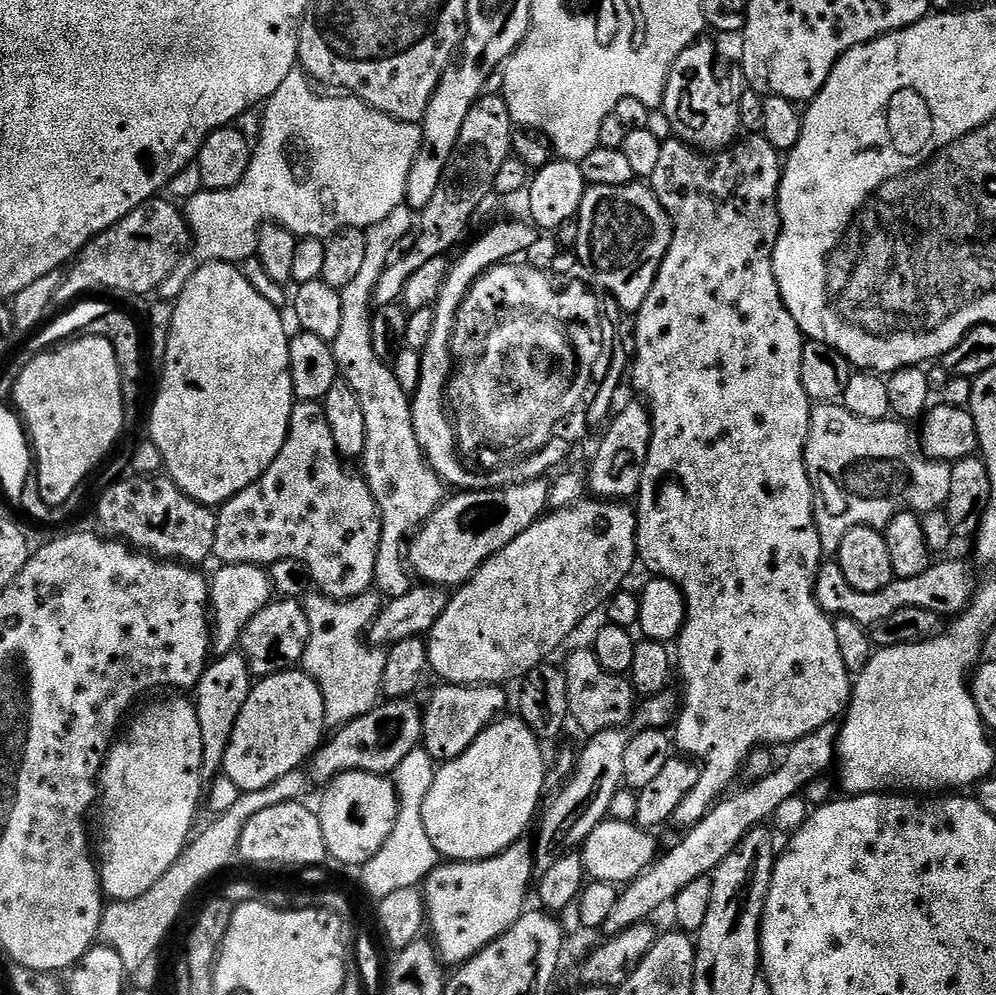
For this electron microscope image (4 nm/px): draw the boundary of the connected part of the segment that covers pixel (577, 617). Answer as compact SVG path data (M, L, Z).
M585 498L569 508L558 508L534 521L525 532L518 534L510 546L506 546L498 554L494 554L485 564L478 569L467 584L459 589L457 596L449 599L442 618L433 626L431 632L427 633L426 643L428 646L428 663L431 671L436 671L441 676L440 680L449 685L507 685L507 680L519 681L530 670L534 670L539 664L549 659L551 652L556 652L568 640L568 635L587 618L591 612L596 612L605 607L608 599L618 591L620 584L632 572L632 567L637 567L638 553L636 551L636 513L627 503L609 502L599 498Z

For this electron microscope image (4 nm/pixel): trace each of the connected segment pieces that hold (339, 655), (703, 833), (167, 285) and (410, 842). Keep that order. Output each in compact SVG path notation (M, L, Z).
M323 594L312 595L305 595L302 600L312 635L304 651L302 668L322 690L325 702L360 700L357 708L329 706L326 710L325 725L349 724L361 712L368 712L376 707L382 696L380 687L382 670L386 670L386 652L383 647L367 643L364 637L368 625L378 611L378 604L368 594L355 596L353 600L333 600L331 596Z
M839 723L818 726L818 730L787 745L785 752L788 753L785 754L784 761L781 764L779 761L767 776L751 781L744 786L748 788L741 792L733 791L713 804L699 822L683 833L684 837L665 856L664 853L657 855L656 861L645 872L638 874L638 878L634 878L629 884L623 885L610 918L606 918L603 935L611 938L630 926L645 923L652 918L648 916L654 915L659 908L667 909L676 899L676 895L685 886L690 886L690 882L703 876L711 877L722 858L726 858L726 854L730 854L730 850L734 850L734 846L738 846L738 842L742 842L742 838L746 838L750 830L767 825L775 817L782 802L801 795L805 791L803 788L811 789L831 764L833 767L837 759L836 743L839 741Z
M293 70L290 74L286 74L286 78L282 78L282 86L278 86L278 90L274 90L274 94L263 105L260 136L256 139L254 147L251 149L248 157L248 169L242 178L242 182L238 182L232 188L218 190L217 192L201 190L199 194L191 196L183 205L182 211L184 218L190 229L190 240L192 243L190 254L181 256L180 263L177 264L174 271L160 283L158 289L159 299L169 302L177 300L182 294L185 282L196 273L197 267L201 264L210 264L213 262L243 262L249 259L249 257L253 255L256 246L256 231L260 228L260 225L265 222L280 224L286 230L290 230L292 235L297 238L306 236L327 238L342 228L367 230L371 228L373 224L382 222L382 218L386 218L395 208L401 207L401 205L405 203L404 195L406 194L406 182L410 174L410 166L414 162L417 149L420 148L421 125L395 120L393 116L387 116L378 110L374 110L369 104L365 104L363 100L357 100L355 96L349 96L347 94L319 96L315 90L317 91L310 83L309 77L304 75L303 71Z
M427 754L410 755L396 768L394 783L396 797L400 800L396 828L382 850L378 850L378 854L374 854L374 858L367 860L359 869L365 890L377 901L386 898L386 894L394 894L394 890L423 885L425 877L441 863L442 857L434 850L434 842L426 838L426 825L422 822L422 802L426 802L426 794L430 794L430 786L434 786L436 769L437 765Z

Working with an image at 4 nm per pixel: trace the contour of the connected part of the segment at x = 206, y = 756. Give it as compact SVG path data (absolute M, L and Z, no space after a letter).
M233 650L227 656L213 659L205 667L194 689L198 726L202 726L202 766L205 777L211 778L223 769L228 739L232 737L238 714L242 714L242 706L246 706L246 698L252 692L253 683L254 676L247 659L239 651Z

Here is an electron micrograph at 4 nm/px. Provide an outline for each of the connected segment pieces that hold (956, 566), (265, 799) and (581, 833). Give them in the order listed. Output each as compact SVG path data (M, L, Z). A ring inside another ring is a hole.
M944 560L941 564L929 563L922 574L914 574L910 578L894 578L889 584L882 586L882 590L873 592L854 590L854 586L846 582L846 574L842 574L839 564L835 562L821 563L820 570L816 573L816 601L820 603L820 609L833 618L850 618L867 629L880 624L882 618L889 614L910 606L938 612L944 618L951 617L964 611L968 601L972 599L973 591L973 573L971 576L967 566L960 560Z
M299 771L286 774L278 778L278 782L270 782L266 790L250 790L241 792L238 802L234 807L215 817L213 824L208 824L204 829L201 827L188 841L188 847L183 854L142 894L137 900L126 900L123 902L112 902L104 909L104 917L100 920L100 936L103 943L118 952L122 962L129 973L134 973L142 962L157 955L160 943L168 936L168 931L176 924L176 919L184 912L184 903L192 896L192 891L199 886L203 880L211 878L215 872L220 872L232 856L237 855L242 830L254 814L262 810L270 810L270 806L282 806L282 802L300 800L300 776Z
M624 728L602 730L587 737L588 745L579 749L572 775L559 789L561 792L553 798L552 805L549 808L547 805L539 817L540 833L534 839L534 868L537 873L550 870L558 858L579 849L588 835L603 820L609 819L610 802L614 802L614 794L618 794L624 784L622 758L626 755L628 737Z

